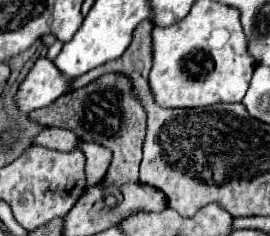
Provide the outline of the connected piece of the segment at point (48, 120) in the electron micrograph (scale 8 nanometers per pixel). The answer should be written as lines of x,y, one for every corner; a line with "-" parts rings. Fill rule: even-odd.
105,74
91,84
67,92
51,106
31,112
31,118
43,126
57,126
75,132
87,142
97,142
113,152
113,162
103,178
113,190
115,184
127,184
139,180
141,148
147,132
147,112
135,94
131,80
123,74

